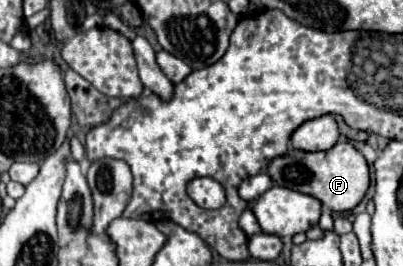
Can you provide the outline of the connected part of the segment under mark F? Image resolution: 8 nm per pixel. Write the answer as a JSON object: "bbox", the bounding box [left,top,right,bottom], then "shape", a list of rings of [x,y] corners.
{"bbox":[267,143,369,211],"shape":[[[335,143],[327,151],[299,151],[289,149],[285,155],[279,155],[269,161],[267,175],[273,185],[289,187],[299,193],[307,193],[319,199],[331,211],[349,211],[353,209],[369,189],[369,167],[365,157],[349,143]]]}

